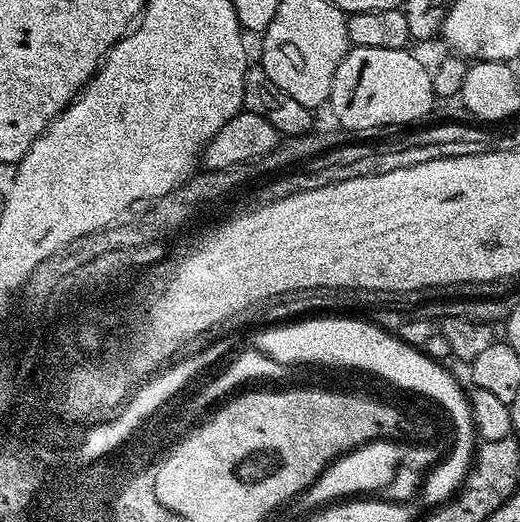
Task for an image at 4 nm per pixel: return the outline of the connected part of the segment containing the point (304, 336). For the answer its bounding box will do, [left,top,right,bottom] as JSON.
[273,318,475,506]

